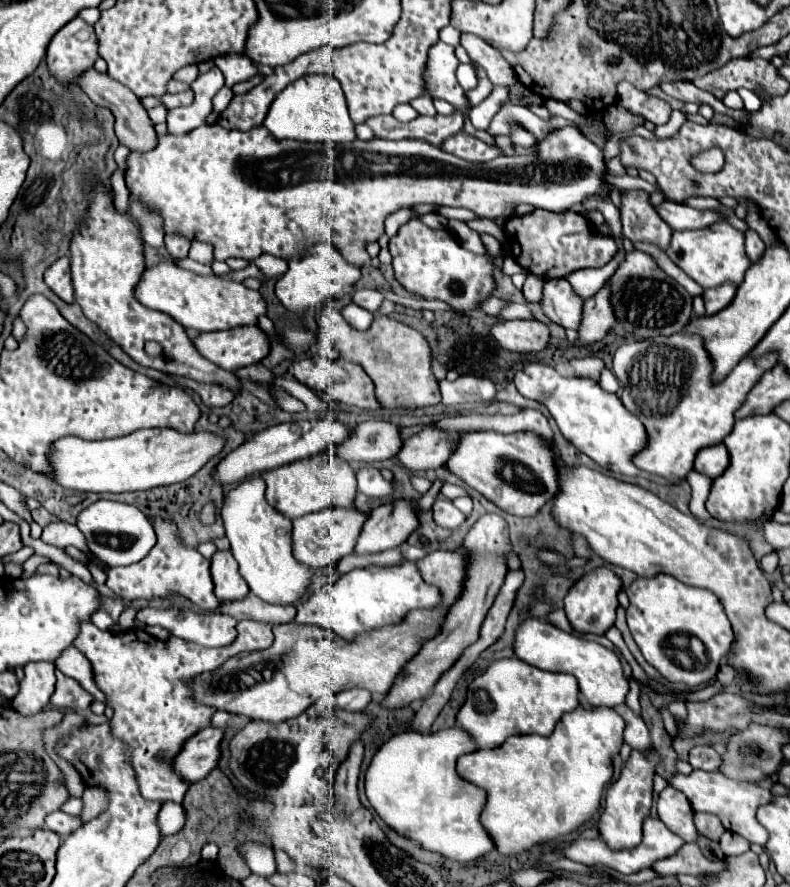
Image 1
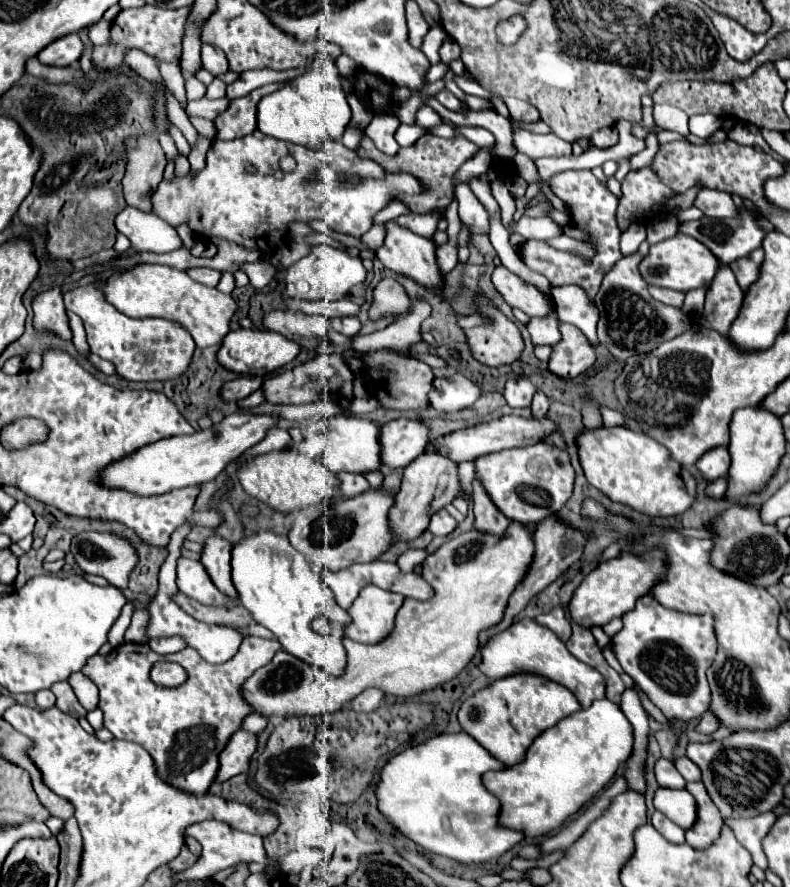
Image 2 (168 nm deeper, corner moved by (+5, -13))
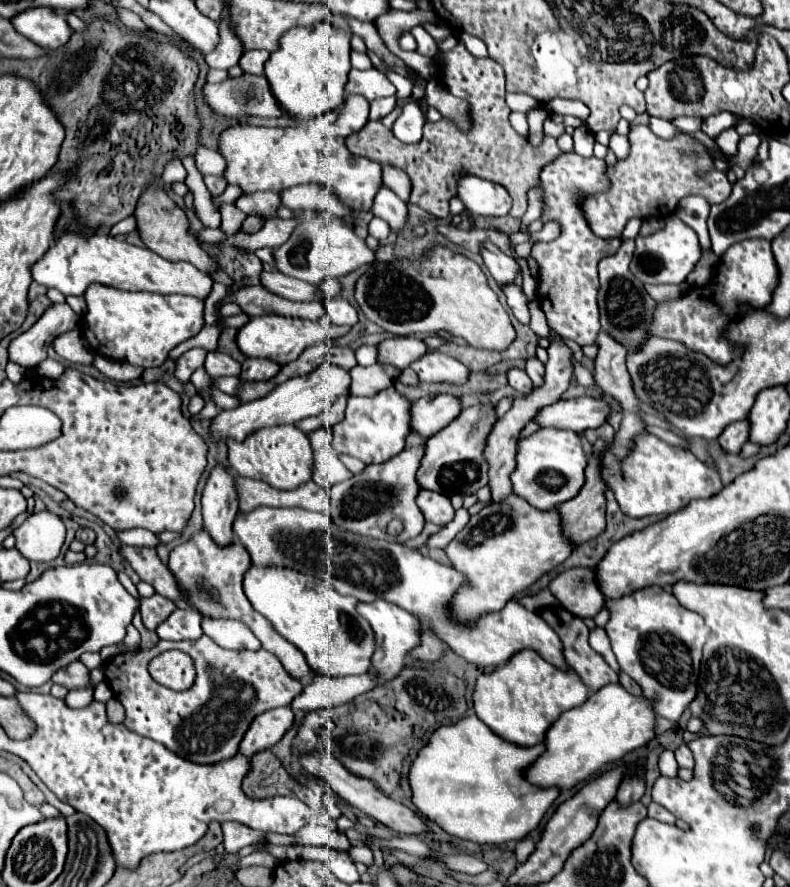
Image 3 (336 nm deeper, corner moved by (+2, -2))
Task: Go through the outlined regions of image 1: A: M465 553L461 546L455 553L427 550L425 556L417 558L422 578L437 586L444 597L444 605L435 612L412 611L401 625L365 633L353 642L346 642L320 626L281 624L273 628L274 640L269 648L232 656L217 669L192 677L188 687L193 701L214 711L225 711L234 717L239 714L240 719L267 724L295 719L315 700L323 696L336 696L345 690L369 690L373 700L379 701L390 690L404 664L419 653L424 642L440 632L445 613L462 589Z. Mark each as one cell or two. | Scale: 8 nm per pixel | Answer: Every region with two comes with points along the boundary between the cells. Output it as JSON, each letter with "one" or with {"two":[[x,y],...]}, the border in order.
{"A":"one"}

